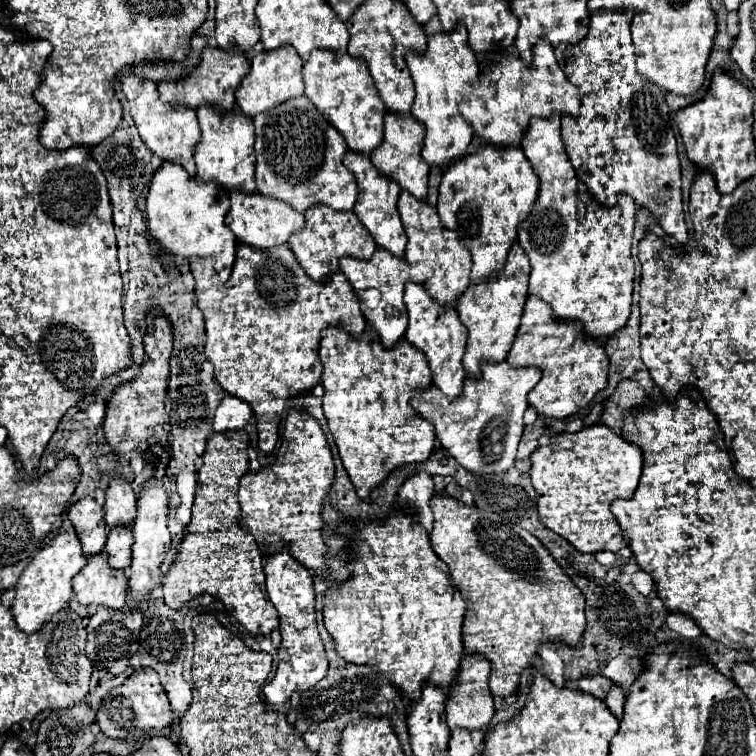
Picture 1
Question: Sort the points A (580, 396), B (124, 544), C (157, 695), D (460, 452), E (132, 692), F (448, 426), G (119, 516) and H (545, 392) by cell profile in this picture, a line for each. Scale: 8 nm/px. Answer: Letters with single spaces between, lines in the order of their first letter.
A H
B
C E
D F
G

